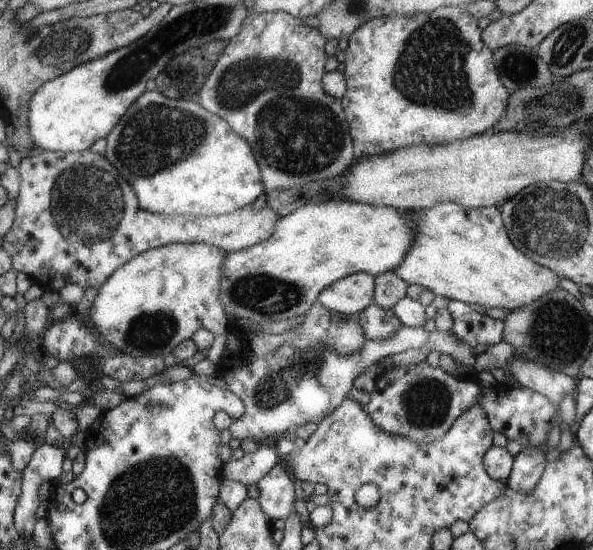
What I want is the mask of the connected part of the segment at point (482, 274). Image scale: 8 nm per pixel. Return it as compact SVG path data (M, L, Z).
M442 202L434 204L431 208L406 210L405 220L413 224L413 244L409 246L409 252L405 254L401 264L391 272L408 285L419 284L430 290L434 296L443 296L465 304L503 308L505 313L515 308L523 308L539 296L559 289L560 277L553 270L532 261L509 240L499 208L465 208L455 203Z

